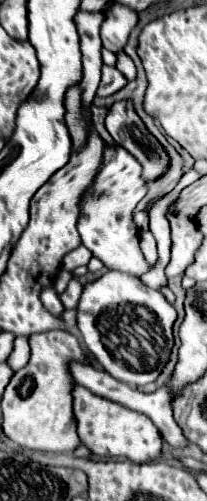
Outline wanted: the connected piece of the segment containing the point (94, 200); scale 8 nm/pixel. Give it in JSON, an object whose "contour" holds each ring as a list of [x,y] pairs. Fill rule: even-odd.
{"contour":[[[106,144],[106,152],[102,154],[102,168],[96,172],[92,186],[82,196],[78,232],[82,244],[110,270],[120,270],[132,276],[140,276],[142,272],[150,270],[138,246],[140,234],[132,222],[132,212],[146,196],[146,190],[148,188],[142,178],[140,162],[118,144]]]}

